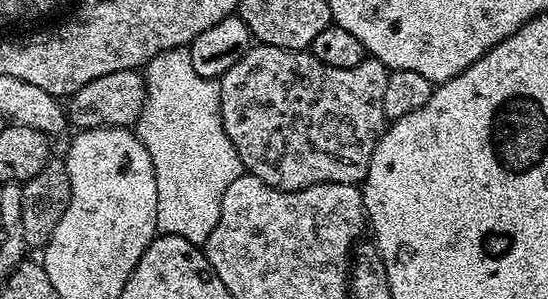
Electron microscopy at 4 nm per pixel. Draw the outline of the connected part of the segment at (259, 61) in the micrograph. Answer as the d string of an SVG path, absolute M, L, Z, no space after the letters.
M252 45L250 50L243 53L241 60L237 60L237 64L233 64L233 68L229 68L229 72L223 74L219 82L219 105L223 112L223 127L237 152L242 169L246 173L260 178L265 185L278 190L304 190L322 182L362 183L369 172L371 157L375 146L379 143L379 135L385 129L383 105L385 104L388 73L387 67L382 62L370 56L364 57L363 62L357 64L357 68L333 68L329 64L321 64L321 60L317 60L307 50L286 50L276 46Z

